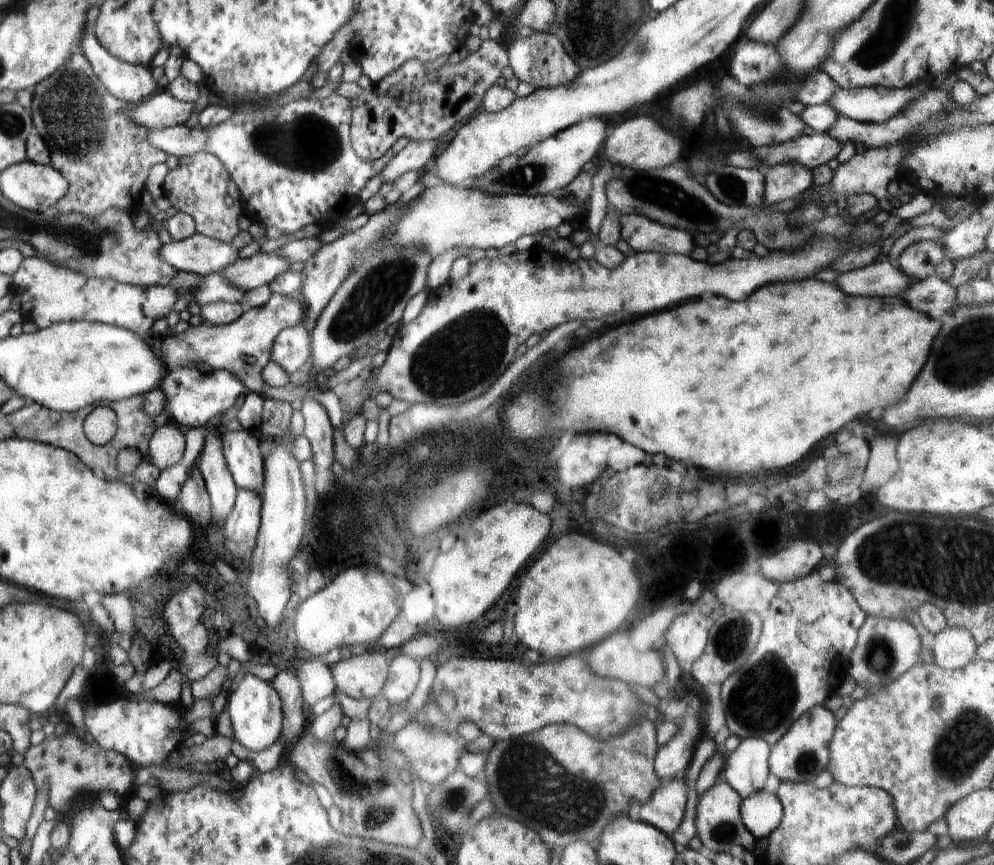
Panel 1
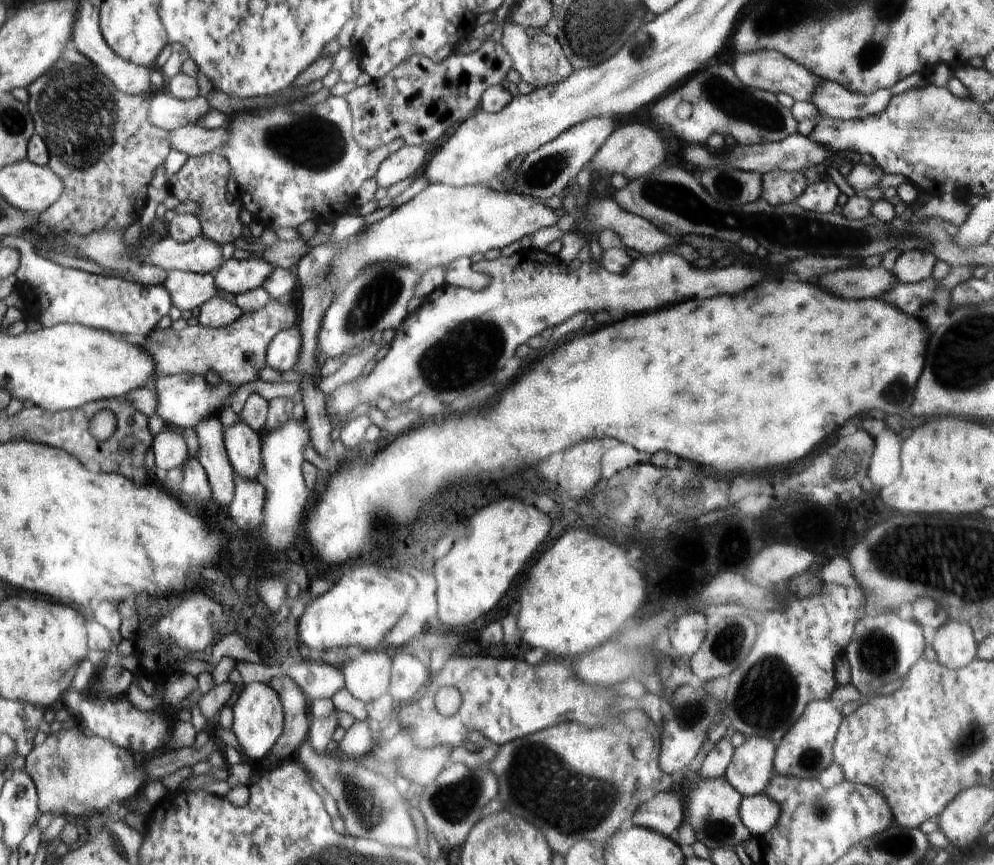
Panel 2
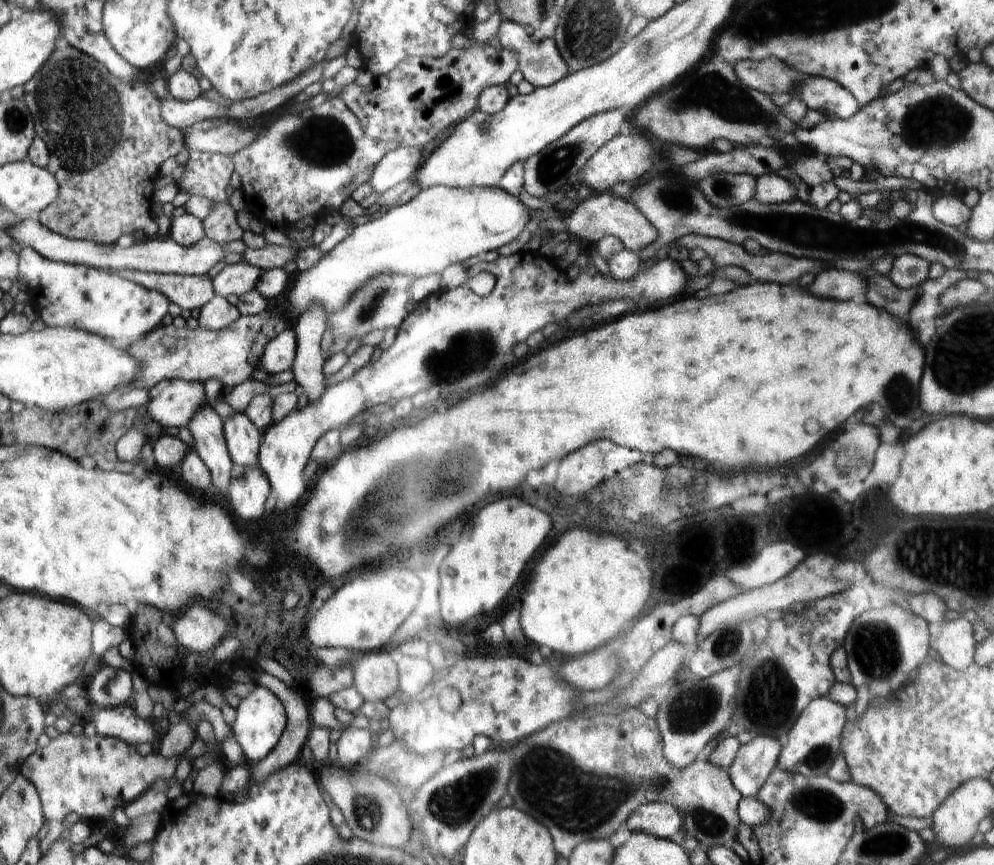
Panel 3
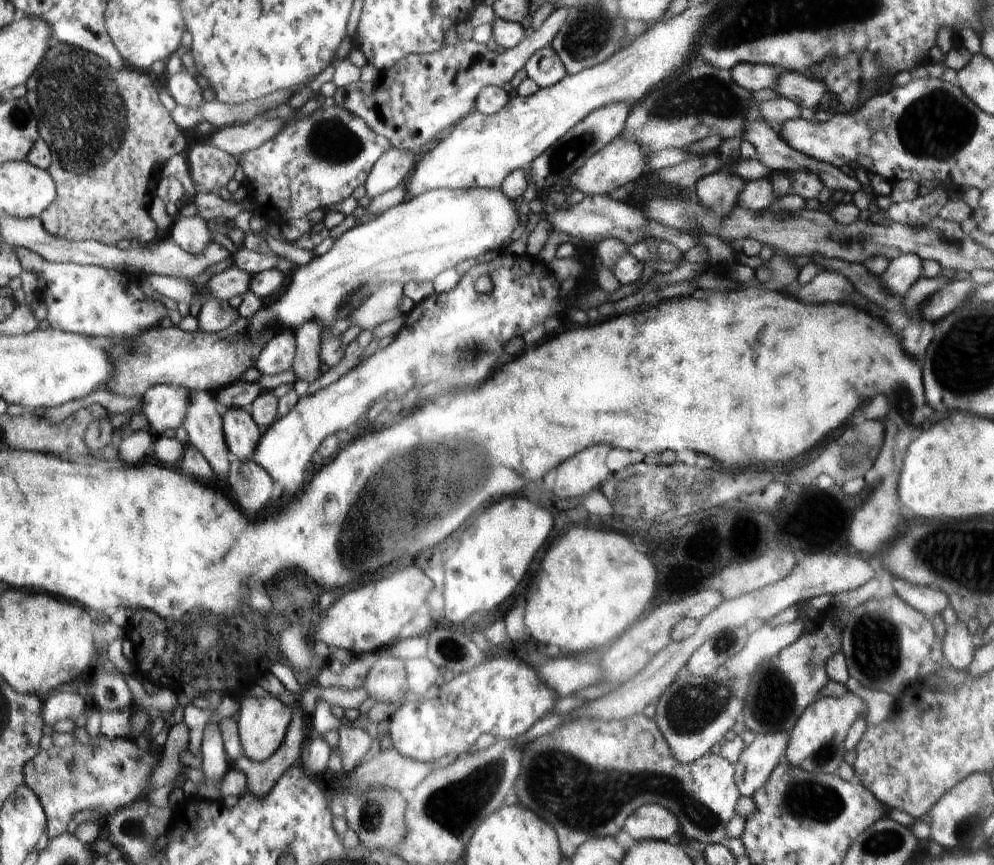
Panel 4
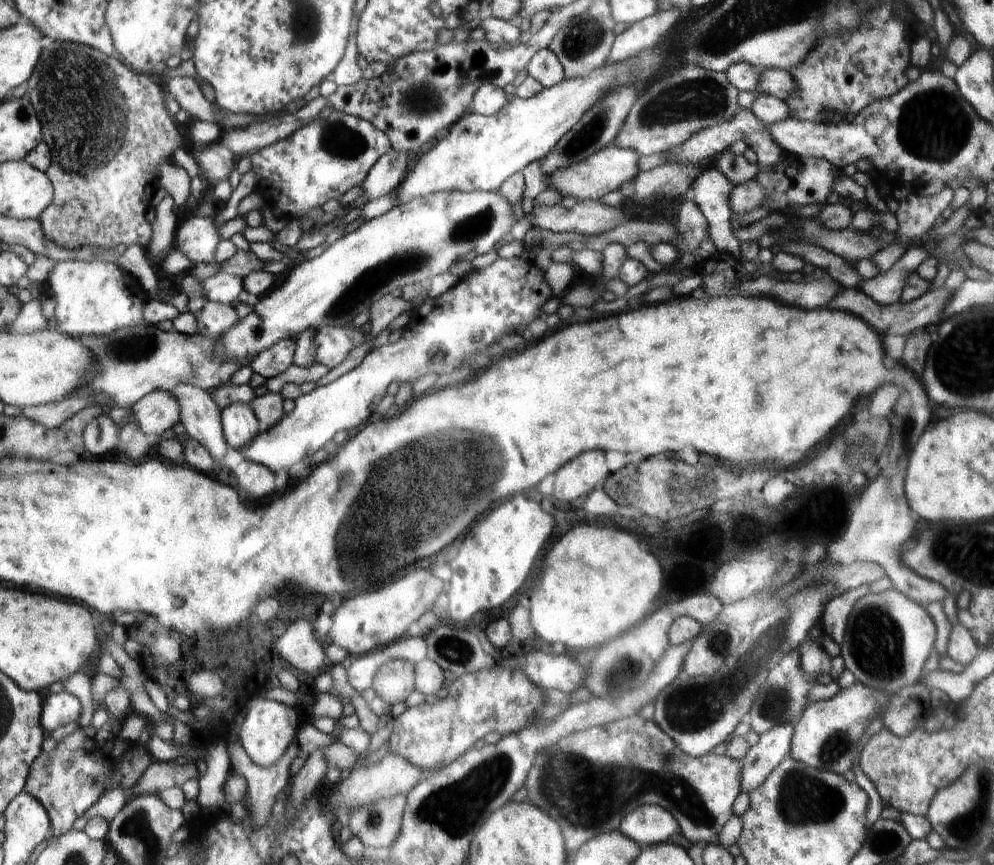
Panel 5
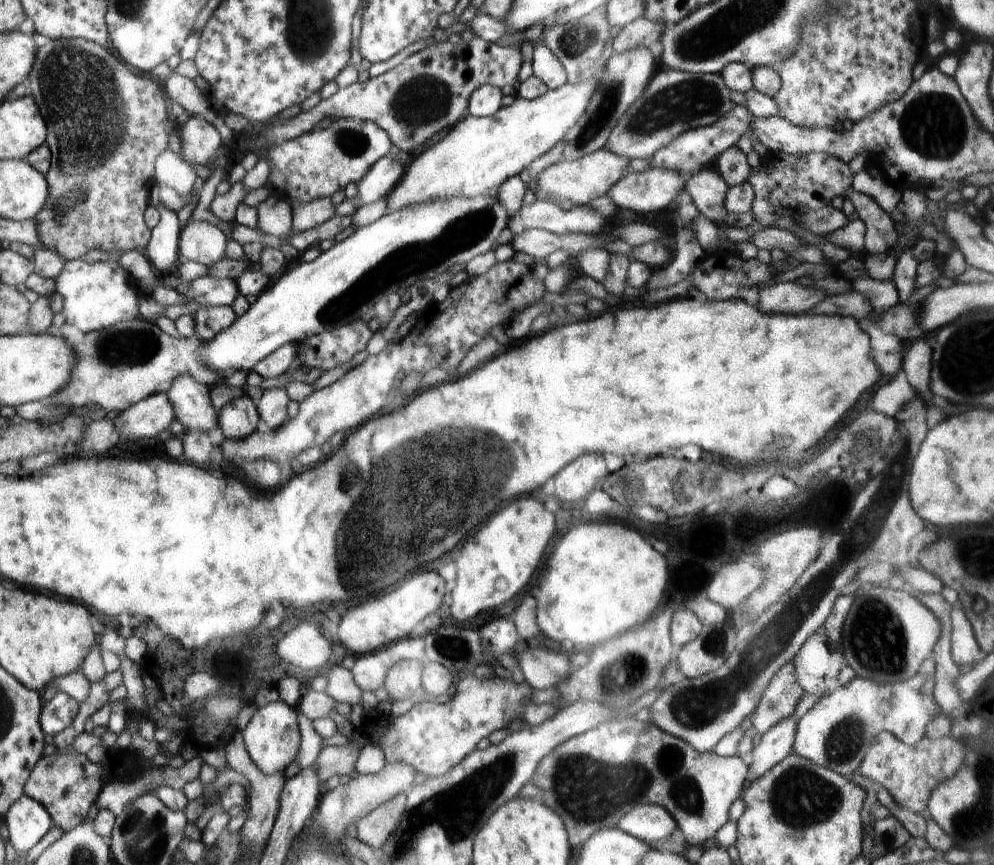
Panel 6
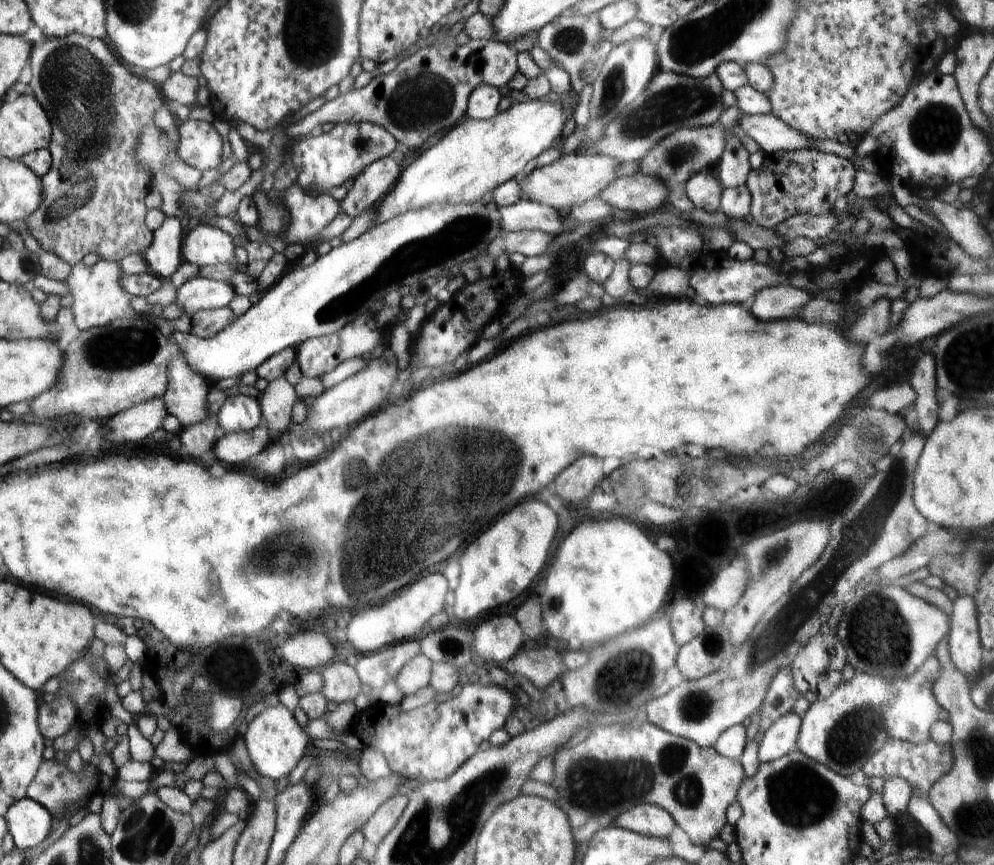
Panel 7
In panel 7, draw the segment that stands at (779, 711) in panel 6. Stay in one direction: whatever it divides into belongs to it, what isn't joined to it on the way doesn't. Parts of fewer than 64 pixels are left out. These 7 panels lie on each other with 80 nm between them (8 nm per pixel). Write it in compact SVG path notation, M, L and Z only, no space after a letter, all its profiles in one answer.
M780 669L774 675L762 701L760 730L766 730L777 718L792 712L792 706L799 697L791 669Z

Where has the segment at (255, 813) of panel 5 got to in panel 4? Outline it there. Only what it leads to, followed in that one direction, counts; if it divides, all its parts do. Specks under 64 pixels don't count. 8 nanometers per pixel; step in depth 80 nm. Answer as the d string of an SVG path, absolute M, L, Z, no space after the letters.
M292 704L291 721L286 731L286 736L281 742L280 748L269 756L268 760L256 764L247 756L240 756L231 761L231 766L242 771L247 778L247 790L258 798L266 796L280 780L280 777L292 765L303 761L302 745L305 744L304 715L305 710L299 711Z

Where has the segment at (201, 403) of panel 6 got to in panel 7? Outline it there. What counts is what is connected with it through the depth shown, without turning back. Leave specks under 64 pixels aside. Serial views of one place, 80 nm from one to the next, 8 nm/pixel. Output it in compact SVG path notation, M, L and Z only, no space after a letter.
M182 355L172 358L167 376L170 386L161 399L167 405L168 414L176 416L182 428L210 416L206 408L208 388L205 378L193 370Z

